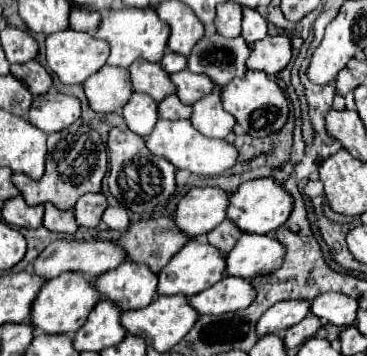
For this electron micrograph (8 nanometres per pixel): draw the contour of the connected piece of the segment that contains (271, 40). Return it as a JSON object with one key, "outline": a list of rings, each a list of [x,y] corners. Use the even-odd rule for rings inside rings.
{"outline":[[[285,35],[265,37],[255,43],[255,47],[247,59],[247,69],[265,71],[267,75],[275,75],[277,71],[285,69],[285,65],[289,61],[291,61],[289,37],[285,37]]]}

